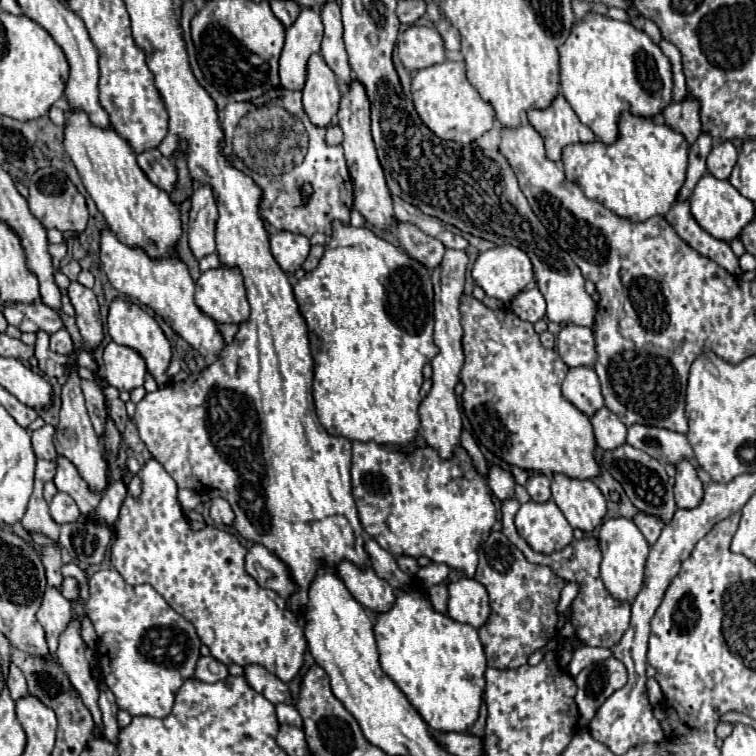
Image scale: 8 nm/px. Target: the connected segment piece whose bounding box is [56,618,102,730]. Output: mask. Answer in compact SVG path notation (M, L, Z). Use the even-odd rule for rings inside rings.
M72 618L60 636L56 652L62 668L70 676L74 688L82 696L86 708L92 712L94 724L102 730L102 712L98 708L98 686L90 676L90 666L86 660L86 642L80 636L80 620Z

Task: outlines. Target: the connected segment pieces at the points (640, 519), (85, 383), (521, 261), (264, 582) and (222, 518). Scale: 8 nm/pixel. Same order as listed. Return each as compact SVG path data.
M638 512L638 514L634 516L634 524L636 524L638 530L644 534L644 538L646 538L646 542L648 542L650 546L658 540L658 536L660 536L660 532L662 532L662 528L664 528L664 524L662 524L660 518L648 516L648 514L642 514L642 512Z
M82 380L82 394L84 394L84 400L86 400L86 408L88 408L90 420L94 424L94 430L98 432L98 436L102 436L104 420L106 420L104 394L100 392L100 388L94 380Z
M496 246L480 252L472 268L474 282L486 296L510 302L534 278L530 258L514 246Z
M254 544L246 554L246 572L262 586L278 592L282 598L288 598L296 586L288 576L286 564L282 564L268 548Z
M214 498L212 506L210 506L210 518L218 526L230 526L232 520L234 520L234 512L232 512L230 504L224 498Z

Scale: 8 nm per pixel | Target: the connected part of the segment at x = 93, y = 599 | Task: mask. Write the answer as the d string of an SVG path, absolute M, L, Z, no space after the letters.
M116 568L94 572L90 578L90 598L76 600L72 612L94 624L98 634L96 660L104 684L116 696L116 704L132 716L166 718L176 690L192 678L200 658L200 638L194 626L176 614L150 584L130 586Z

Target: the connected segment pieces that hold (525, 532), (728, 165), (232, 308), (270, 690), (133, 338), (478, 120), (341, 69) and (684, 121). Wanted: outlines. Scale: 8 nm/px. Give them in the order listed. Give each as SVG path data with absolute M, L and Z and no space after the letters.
M552 500L522 504L514 522L518 534L534 548L534 552L554 554L574 540L572 526Z
M720 142L712 148L706 164L708 164L708 172L720 180L728 180L730 172L734 168L738 160L738 150L734 148L732 142Z
M236 268L202 272L196 282L196 306L218 324L242 324L250 316L242 276Z
M246 664L244 676L246 676L250 688L256 690L258 694L262 694L264 698L268 698L272 704L280 704L280 702L294 704L286 684L282 680L278 680L274 674L266 672L266 668L262 668L258 664Z
M114 300L110 304L110 312L108 312L108 332L110 332L110 336L116 344L134 348L144 358L144 362L148 366L148 372L152 374L152 378L156 380L156 384L160 388L166 386L166 382L170 382L170 378L166 376L166 370L170 366L172 348L170 348L170 342L166 340L162 328L158 326L158 322L150 314L146 314L136 304L130 304L130 302L124 302L124 300Z
M446 60L442 64L420 70L412 78L412 100L420 120L442 140L470 144L494 126L492 106L486 104L478 96L478 90L466 80L464 62Z
M336 2L326 4L322 8L322 22L324 22L324 40L320 56L330 66L330 70L336 74L340 88L348 88L352 74L348 66L346 48L342 42L342 20L340 20L340 6Z
M684 100L684 102L672 102L664 112L666 124L680 132L688 144L694 144L698 136L702 134L700 130L700 118L698 118L698 102L694 100Z

